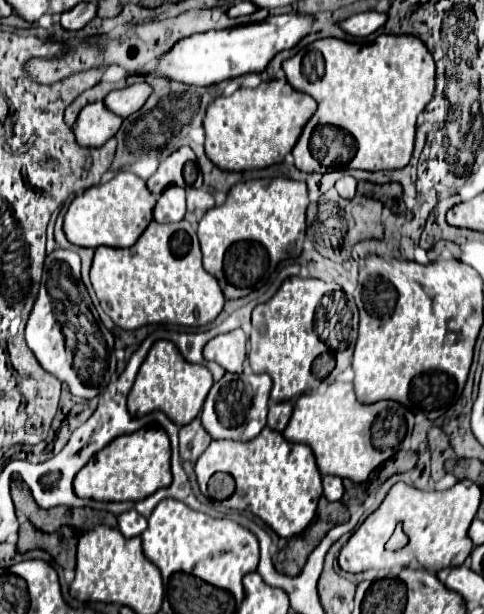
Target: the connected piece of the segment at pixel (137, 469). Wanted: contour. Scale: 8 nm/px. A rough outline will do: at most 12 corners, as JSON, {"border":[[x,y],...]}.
{"border":[[163,427],[113,439],[75,477],[97,501],[171,485]]}

